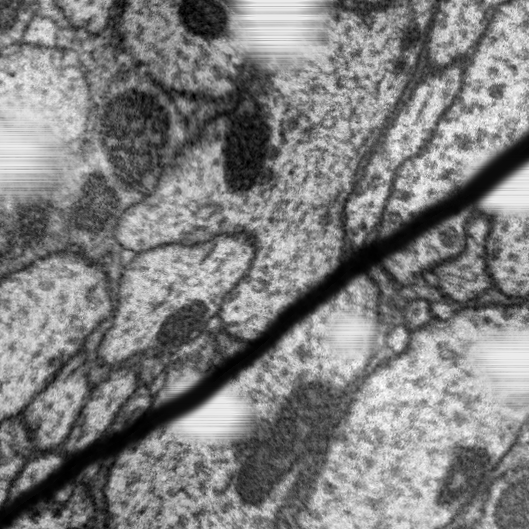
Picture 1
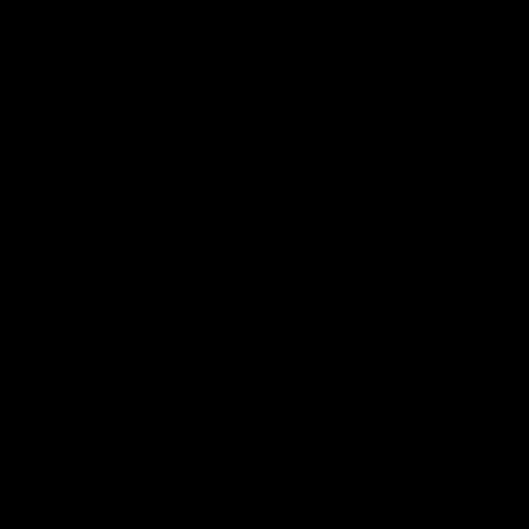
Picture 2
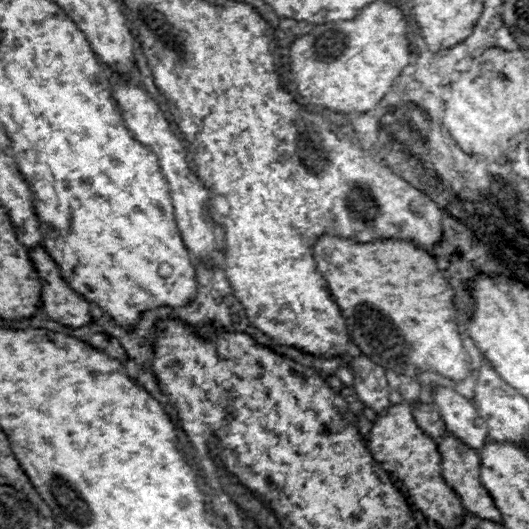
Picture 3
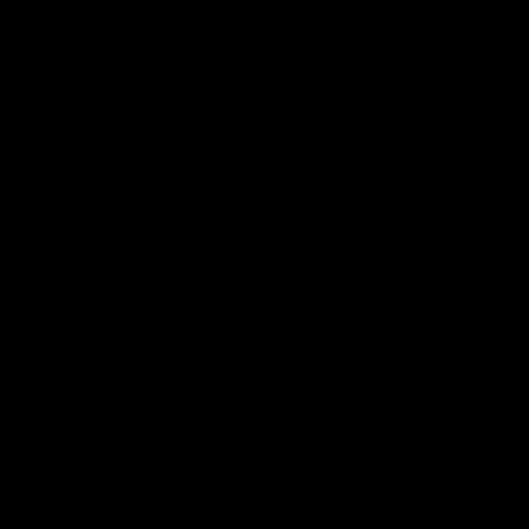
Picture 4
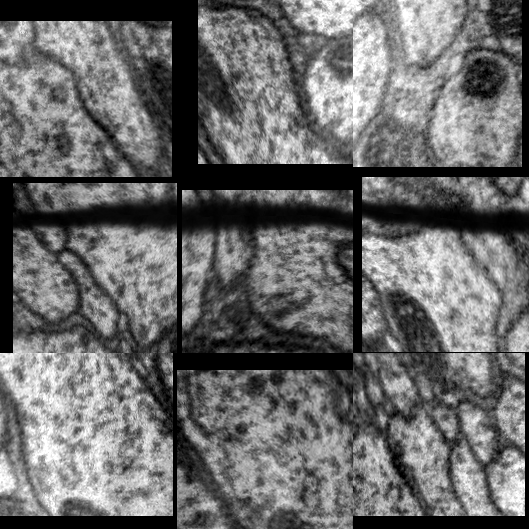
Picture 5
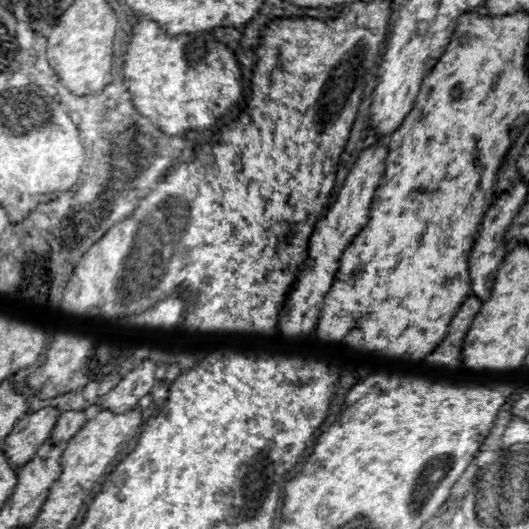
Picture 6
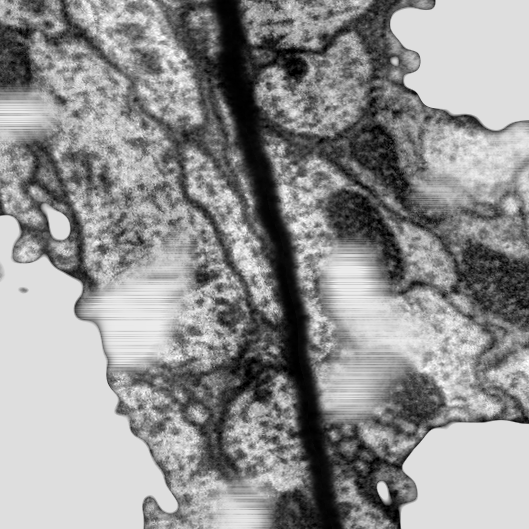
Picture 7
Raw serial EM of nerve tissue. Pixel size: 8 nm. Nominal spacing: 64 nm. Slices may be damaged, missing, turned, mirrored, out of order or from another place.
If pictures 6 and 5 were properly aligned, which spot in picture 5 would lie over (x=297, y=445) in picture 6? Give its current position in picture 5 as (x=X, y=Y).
(x=239, y=501)

